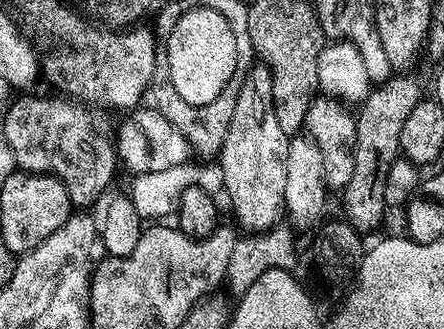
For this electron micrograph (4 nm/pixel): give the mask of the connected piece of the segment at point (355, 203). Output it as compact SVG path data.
M391 75L387 81L375 84L361 102L356 113L356 147L354 148L354 167L352 179L346 184L342 196L346 204L345 220L349 221L359 233L369 235L388 213L384 203L384 179L388 179L388 167L400 156L400 130L416 103L424 100L422 85L410 75Z

